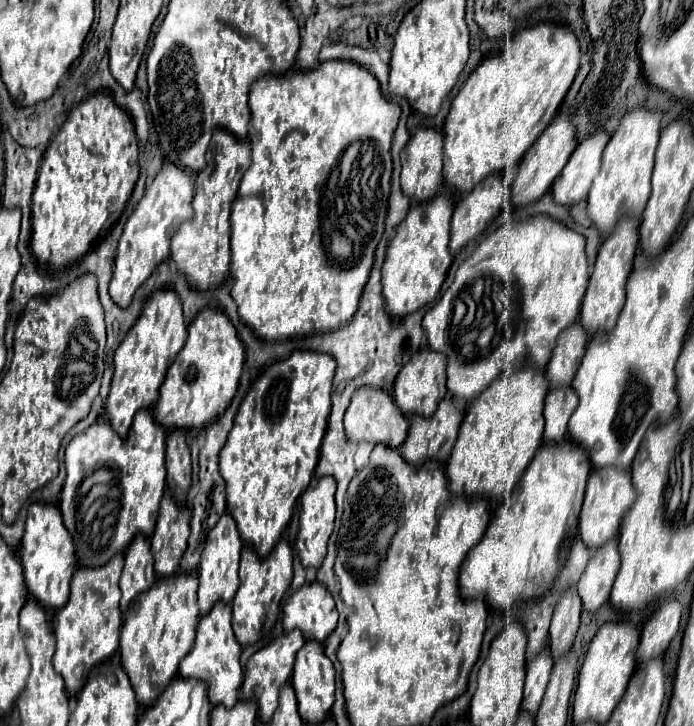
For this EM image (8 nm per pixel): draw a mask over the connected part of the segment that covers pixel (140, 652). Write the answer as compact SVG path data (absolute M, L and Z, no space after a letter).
M174 574L170 578L158 578L156 584L132 600L122 634L120 634L120 654L122 668L132 680L138 704L144 708L152 706L160 692L176 678L180 660L192 650L196 626L200 620L196 604L198 576L196 574Z

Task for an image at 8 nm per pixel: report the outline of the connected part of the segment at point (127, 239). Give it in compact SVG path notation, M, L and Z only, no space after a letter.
M164 162L154 182L146 188L144 198L138 202L136 210L128 218L118 242L114 276L110 280L110 296L120 308L130 306L134 292L144 284L144 280L154 272L154 268L170 256L172 230L178 224L192 220L192 200L194 200L192 172L178 168L172 162Z

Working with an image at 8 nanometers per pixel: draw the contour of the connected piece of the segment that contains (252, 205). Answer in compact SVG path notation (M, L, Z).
M330 60L322 62L314 70L296 72L296 74L266 74L258 78L250 88L250 126L254 130L248 132L248 140L252 144L252 166L246 170L238 196L232 206L232 298L238 306L238 314L262 340L286 340L292 336L308 336L308 334L320 334L320 332L332 332L340 326L344 326L356 312L360 296L364 292L364 286L370 276L370 268L374 264L374 252L384 232L384 218L388 208L388 196L390 196L390 176L392 176L392 136L400 118L398 104L388 102L382 92L378 80L360 64L350 60Z

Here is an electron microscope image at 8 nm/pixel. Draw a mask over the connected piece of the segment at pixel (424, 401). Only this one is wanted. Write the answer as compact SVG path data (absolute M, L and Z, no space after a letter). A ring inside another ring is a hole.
M422 350L416 354L396 376L394 382L394 402L404 416L432 416L440 400L446 396L446 356L434 350Z

